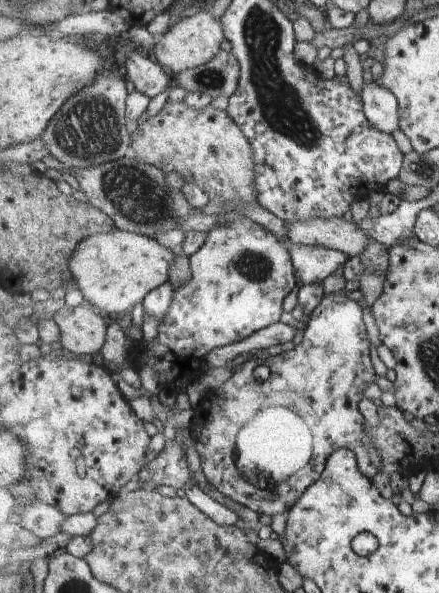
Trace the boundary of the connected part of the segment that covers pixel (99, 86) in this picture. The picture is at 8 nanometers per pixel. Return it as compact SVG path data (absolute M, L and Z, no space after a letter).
M113 66L105 67L94 85L72 96L52 118L44 134L50 154L74 170L100 167L131 155L132 135L126 128L128 98L126 82L116 74Z

